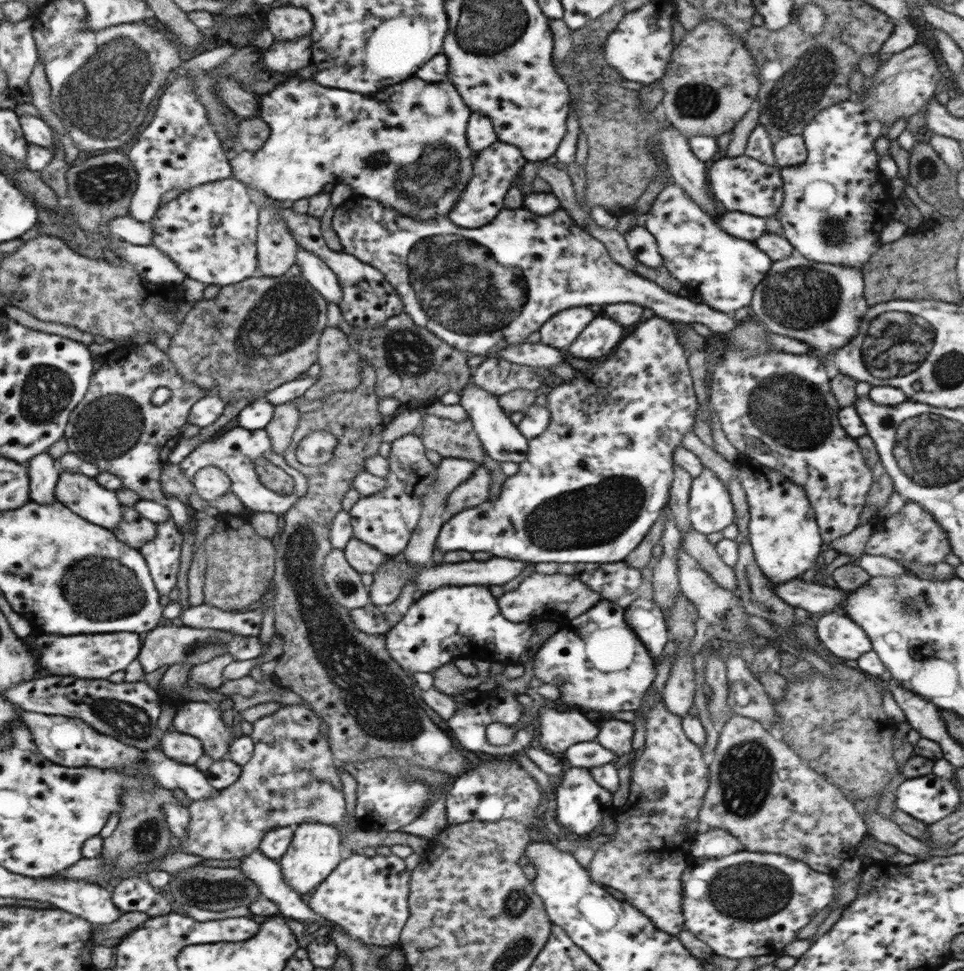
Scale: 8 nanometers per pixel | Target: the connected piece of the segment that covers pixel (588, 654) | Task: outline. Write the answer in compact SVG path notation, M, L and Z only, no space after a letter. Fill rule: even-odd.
M600 600L584 614L565 619L560 629L540 646L534 656L534 677L544 683L554 684L559 689L561 696L557 702L576 707L583 712L596 711L601 716L620 711L637 712L641 707L642 700L656 677L656 663L648 654L643 641L629 627L627 620L624 620L624 609L617 602ZM556 678L561 678L562 685L556 685Z

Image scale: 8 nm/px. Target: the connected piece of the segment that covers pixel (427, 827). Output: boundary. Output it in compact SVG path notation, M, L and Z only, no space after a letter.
M442 793L412 824L406 824L398 831L426 837L432 841L441 830L448 826L445 807L446 796L448 795Z

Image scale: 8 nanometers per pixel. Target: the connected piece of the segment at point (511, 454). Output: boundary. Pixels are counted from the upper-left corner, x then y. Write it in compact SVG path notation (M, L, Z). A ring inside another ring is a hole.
M471 378L459 395L461 396L459 403L462 408L465 408L468 418L472 421L474 432L478 435L484 451L491 459L499 463L516 462L520 464L528 458L529 439L510 421L508 414L499 405L497 395L481 389L477 384L472 383Z

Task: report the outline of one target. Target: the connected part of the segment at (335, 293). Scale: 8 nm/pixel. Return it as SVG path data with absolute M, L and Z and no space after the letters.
M298 247L295 263L301 275L327 300L339 306L342 288L336 273L316 254Z

